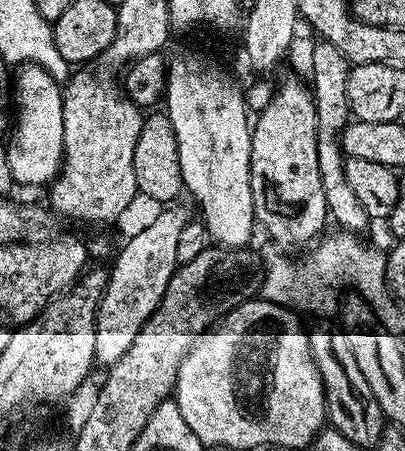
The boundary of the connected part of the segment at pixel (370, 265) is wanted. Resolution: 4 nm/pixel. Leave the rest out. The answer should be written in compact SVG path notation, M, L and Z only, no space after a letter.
M336 233L327 237L300 267L288 264L277 256L273 257L265 266L260 297L283 307L293 308L299 304L309 308L324 298L332 288L333 280L349 280L356 287L354 289L358 295L371 304L375 311L382 312L389 301L386 291L386 255L365 246L354 233Z

